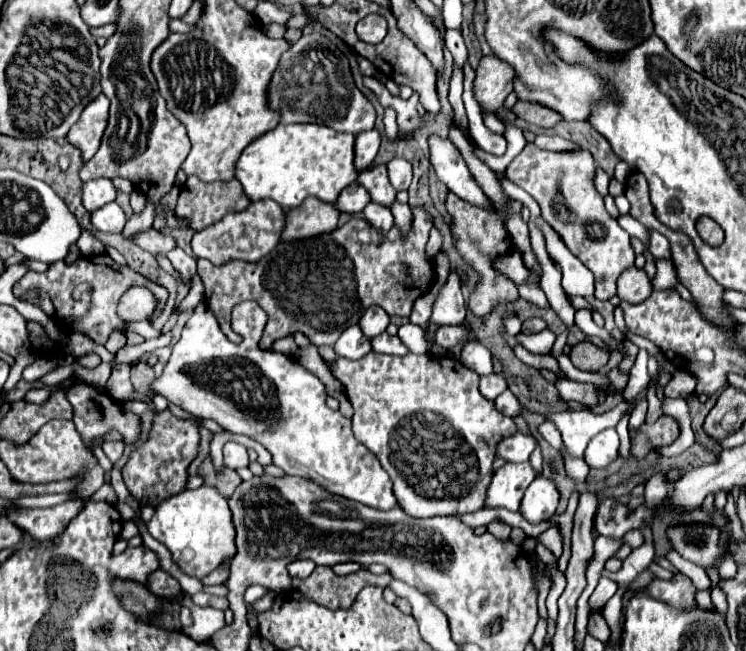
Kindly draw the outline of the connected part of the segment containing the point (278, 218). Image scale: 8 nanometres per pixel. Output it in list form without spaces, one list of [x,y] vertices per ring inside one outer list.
[[[271,199],[255,201],[245,211],[235,213],[235,215],[227,215],[221,221],[213,223],[211,227],[197,231],[191,239],[191,249],[193,249],[195,257],[203,257],[203,259],[211,261],[213,265],[229,263],[235,259],[255,263],[279,243],[281,231],[285,229],[285,225],[283,225],[285,219],[287,219],[285,209],[281,209],[275,201],[271,201]]]

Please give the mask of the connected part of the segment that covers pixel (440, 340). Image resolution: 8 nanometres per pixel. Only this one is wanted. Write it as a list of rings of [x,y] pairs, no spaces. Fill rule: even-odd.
[[[453,325],[453,327],[439,327],[439,331],[435,333],[435,343],[449,349],[453,345],[459,345],[461,341],[465,341],[467,337],[467,329],[461,325]]]

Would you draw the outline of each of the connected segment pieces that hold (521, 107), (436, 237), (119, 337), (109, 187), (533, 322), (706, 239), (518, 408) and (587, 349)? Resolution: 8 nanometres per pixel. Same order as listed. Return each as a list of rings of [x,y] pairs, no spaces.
[[[517,101],[513,107],[513,113],[521,119],[525,119],[527,123],[535,123],[539,127],[555,127],[563,117],[559,113],[555,113],[553,109],[539,105],[539,103],[529,103],[529,101]]]
[[[434,226],[430,231],[430,237],[426,245],[426,253],[429,259],[433,259],[440,252],[442,246],[442,237],[440,231]]]
[[[113,333],[113,335],[111,335],[111,339],[105,343],[105,347],[107,347],[107,351],[117,353],[121,347],[125,347],[125,343],[127,343],[125,333]]]
[[[93,179],[87,181],[83,187],[83,205],[87,211],[97,211],[99,207],[115,201],[117,189],[109,179]]]
[[[529,319],[527,323],[523,323],[521,333],[525,333],[525,335],[533,335],[533,333],[543,331],[543,329],[547,329],[547,323],[545,323],[545,321],[541,321],[541,319]]]
[[[709,217],[697,221],[697,233],[703,239],[703,243],[709,243],[709,245],[723,243],[723,229]]]
[[[505,389],[505,391],[495,399],[495,409],[497,409],[499,413],[507,415],[507,417],[519,417],[525,407],[521,405],[521,401],[519,401],[509,389]]]
[[[583,341],[583,343],[575,345],[575,347],[571,349],[569,357],[571,357],[573,365],[575,365],[577,369],[581,369],[581,371],[599,371],[599,369],[601,369],[603,365],[607,365],[607,361],[609,361],[609,353],[607,353],[607,351],[603,353],[603,349],[595,347],[595,345],[589,343],[589,341]]]

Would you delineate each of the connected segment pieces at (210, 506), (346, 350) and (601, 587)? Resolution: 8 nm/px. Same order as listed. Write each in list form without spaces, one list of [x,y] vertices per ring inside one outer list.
[[[203,485],[195,491],[187,489],[165,499],[157,505],[149,529],[157,541],[163,541],[167,545],[181,571],[197,579],[209,575],[225,561],[225,557],[233,557],[237,553],[231,511],[227,499],[215,487]]]
[[[351,325],[347,327],[341,337],[335,343],[335,351],[337,355],[343,355],[347,359],[361,359],[367,355],[367,351],[371,351],[371,339],[363,335],[359,325]]]
[[[600,578],[594,592],[588,600],[590,608],[594,611],[601,611],[609,599],[615,594],[617,584],[609,578]]]

